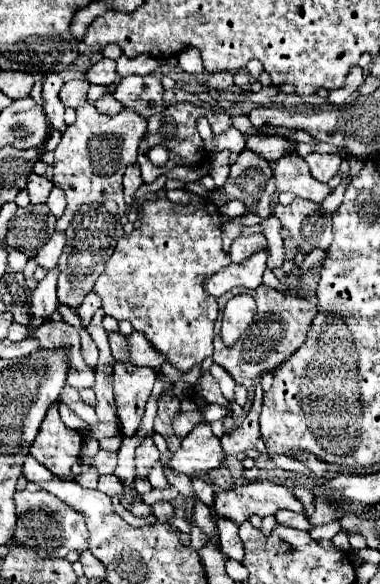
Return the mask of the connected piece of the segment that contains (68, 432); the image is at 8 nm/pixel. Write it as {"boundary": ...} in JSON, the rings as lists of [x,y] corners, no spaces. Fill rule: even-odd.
{"boundary":[[[57,404],[47,410],[47,418],[39,428],[39,438],[31,444],[31,456],[51,470],[55,476],[67,480],[71,478],[71,466],[79,460],[83,448],[83,434],[67,428],[61,422]]]}

